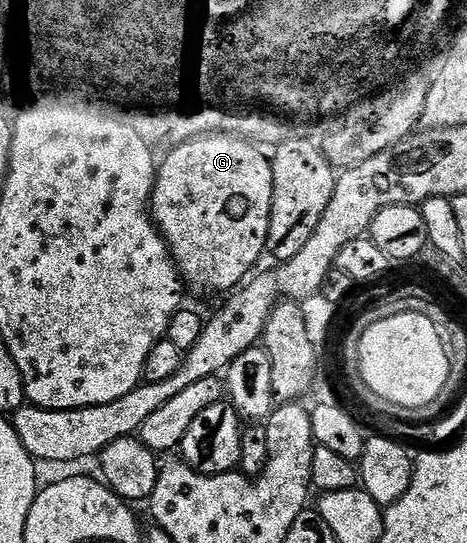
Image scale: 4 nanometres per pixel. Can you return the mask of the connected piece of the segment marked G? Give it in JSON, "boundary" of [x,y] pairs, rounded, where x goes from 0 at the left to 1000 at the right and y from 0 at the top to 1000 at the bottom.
{"boundary":[[[488,247],[411,254],[358,282],[325,343],[321,400],[360,448],[392,525],[428,541],[503,536],[542,503],[540,488],[570,468],[587,346],[582,300],[537,263]]]}

